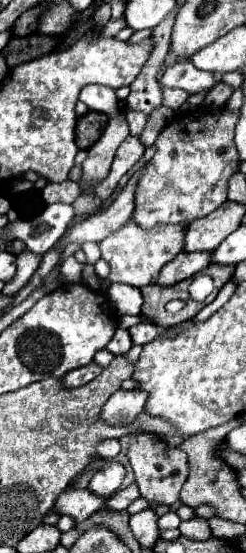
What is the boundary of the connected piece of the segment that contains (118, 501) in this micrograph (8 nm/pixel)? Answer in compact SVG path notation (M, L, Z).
M128 485L126 489L120 489L116 495L112 495L110 499L106 499L106 507L112 509L112 511L124 511L134 499L138 499L140 493L138 493L138 485Z

